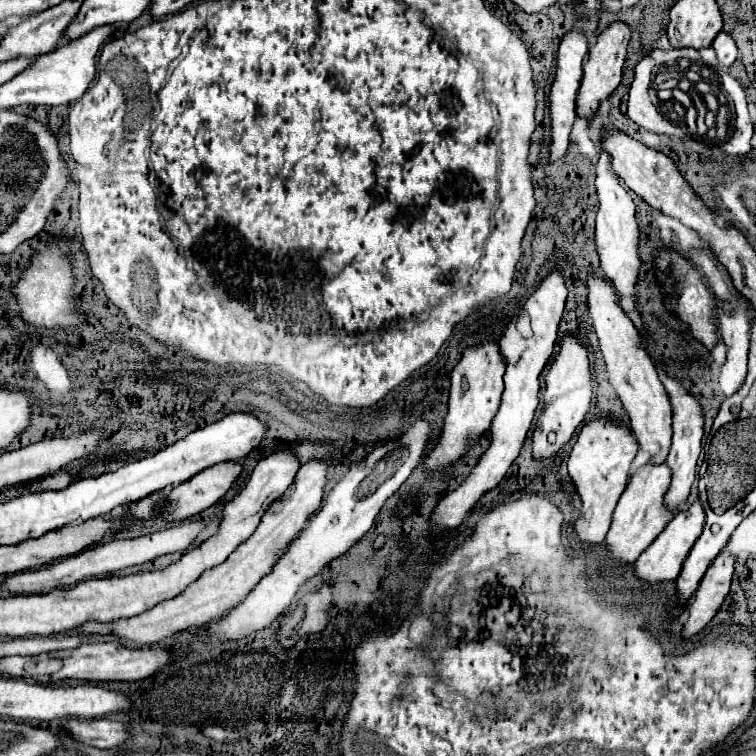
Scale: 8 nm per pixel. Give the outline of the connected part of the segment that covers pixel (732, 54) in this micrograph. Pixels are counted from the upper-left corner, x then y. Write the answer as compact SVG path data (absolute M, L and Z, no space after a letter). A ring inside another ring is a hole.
M721 31L721 33L715 37L713 49L715 49L715 53L717 53L719 63L723 63L725 67L729 67L729 65L737 59L737 47L735 47L735 41L733 41L725 31Z

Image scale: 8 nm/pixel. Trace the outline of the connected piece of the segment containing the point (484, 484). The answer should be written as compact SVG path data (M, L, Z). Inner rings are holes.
M555 267L535 287L535 291L525 301L525 305L515 309L513 317L505 325L501 341L499 341L501 353L507 357L507 371L505 371L505 377L503 377L505 379L505 391L503 391L501 407L499 407L493 423L491 423L491 437L493 437L491 447L481 455L481 459L473 467L471 475L455 491L447 493L443 497L443 501L435 507L435 513L433 513L435 523L439 523L447 529L453 529L453 527L461 525L467 511L477 503L477 499L485 491L489 491L489 489L493 489L501 483L509 465L519 455L519 449L525 441L525 435L531 427L531 421L533 421L533 415L535 415L535 409L537 409L537 403L539 403L537 401L539 373L543 371L543 367L547 365L547 361L553 353L553 345L557 341L557 329L559 329L559 323L561 323L565 299L567 299L567 283L565 283L563 271L559 267Z

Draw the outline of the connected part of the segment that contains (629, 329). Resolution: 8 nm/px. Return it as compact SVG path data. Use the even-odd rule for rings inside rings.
M599 269L587 275L587 307L593 319L593 331L599 339L599 351L603 355L609 381L617 391L627 415L633 435L641 449L651 453L653 463L663 463L671 445L671 403L657 377L655 365L651 363L641 337L633 323L627 319L623 309L617 305L615 287L607 281Z

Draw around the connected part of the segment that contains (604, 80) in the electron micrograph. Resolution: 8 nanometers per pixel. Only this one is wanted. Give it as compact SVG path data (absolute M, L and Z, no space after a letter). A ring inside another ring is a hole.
M623 21L609 23L607 29L597 35L597 43L589 49L589 59L583 65L583 81L581 81L579 95L577 95L577 115L591 117L595 113L599 101L607 99L615 91L615 87L621 81L621 69L625 63L629 41L631 41L631 29Z

